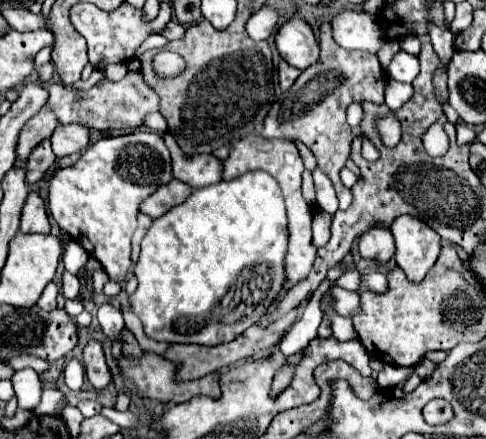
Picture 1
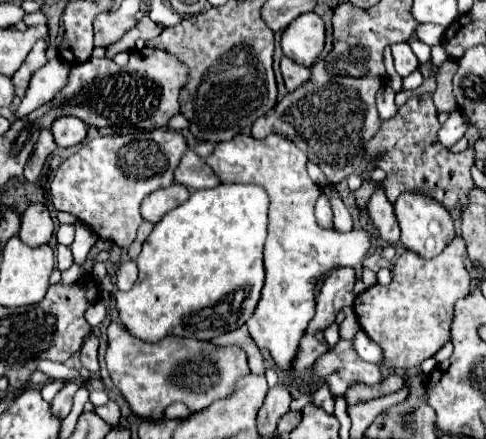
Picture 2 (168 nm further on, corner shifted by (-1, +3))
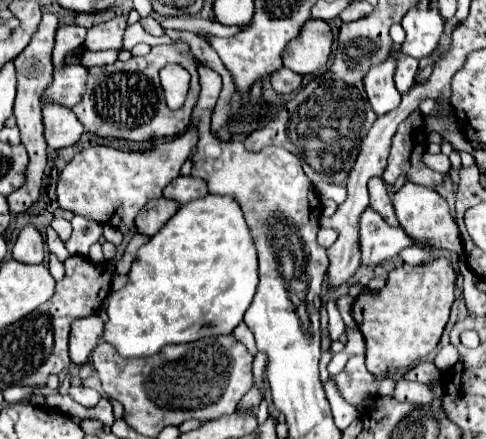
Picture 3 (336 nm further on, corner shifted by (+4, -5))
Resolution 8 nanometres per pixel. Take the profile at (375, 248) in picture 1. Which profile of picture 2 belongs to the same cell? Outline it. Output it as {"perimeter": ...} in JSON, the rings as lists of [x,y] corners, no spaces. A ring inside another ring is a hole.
{"perimeter":[[[377,188],[377,192],[371,196],[367,210],[369,210],[371,226],[377,232],[377,236],[381,240],[385,240],[387,244],[397,244],[399,228],[397,228],[397,220],[393,214],[393,204],[389,204],[389,200],[385,198],[385,192],[381,192],[381,188]]]}

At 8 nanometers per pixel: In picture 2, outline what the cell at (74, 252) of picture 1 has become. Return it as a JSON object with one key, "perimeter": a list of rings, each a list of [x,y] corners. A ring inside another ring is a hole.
{"perimeter":[[[61,224],[61,226],[59,226],[59,232],[57,232],[57,240],[59,240],[59,244],[63,244],[63,246],[71,246],[73,240],[75,240],[75,236],[73,236],[73,226]]]}

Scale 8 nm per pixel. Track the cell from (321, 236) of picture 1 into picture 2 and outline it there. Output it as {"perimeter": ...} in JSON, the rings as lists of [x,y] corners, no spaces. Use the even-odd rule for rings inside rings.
{"perimeter":[[[321,196],[315,204],[315,218],[317,218],[317,224],[321,228],[329,228],[333,230],[333,214],[331,214],[331,204],[325,196]]]}

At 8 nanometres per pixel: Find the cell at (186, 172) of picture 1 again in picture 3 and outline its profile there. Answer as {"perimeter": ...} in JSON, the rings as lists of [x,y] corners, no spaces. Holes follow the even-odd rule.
{"perimeter":[[[178,176],[164,188],[164,196],[170,200],[176,200],[178,204],[186,204],[190,200],[204,198],[206,194],[208,194],[206,184],[192,176]]]}

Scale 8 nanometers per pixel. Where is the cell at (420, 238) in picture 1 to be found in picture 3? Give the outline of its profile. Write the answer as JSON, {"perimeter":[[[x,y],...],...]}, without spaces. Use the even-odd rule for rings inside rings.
{"perimeter":[[[406,182],[394,196],[394,210],[396,216],[400,220],[400,226],[418,242],[428,242],[432,248],[444,248],[450,252],[456,252],[458,256],[462,256],[462,240],[460,240],[460,232],[458,226],[454,222],[454,218],[448,212],[448,204],[446,200],[434,190],[434,188],[424,188],[420,184],[414,182]]]}

